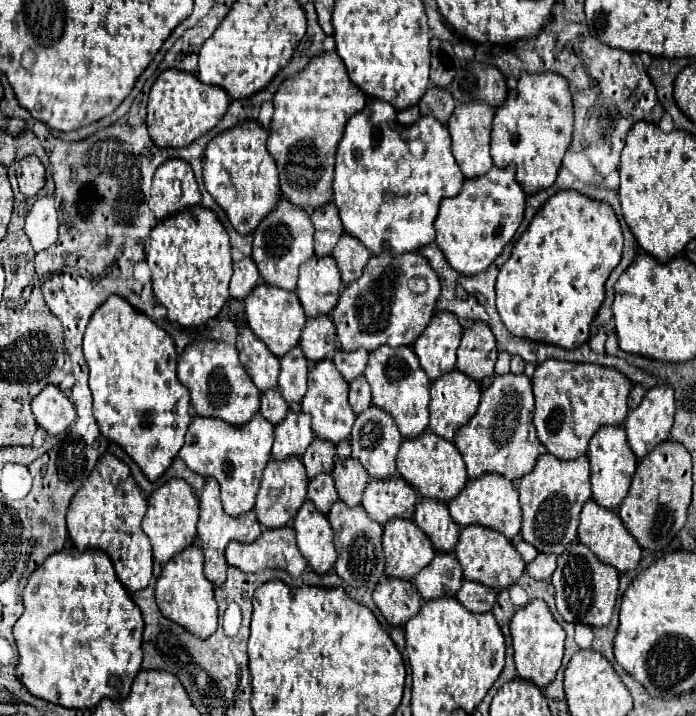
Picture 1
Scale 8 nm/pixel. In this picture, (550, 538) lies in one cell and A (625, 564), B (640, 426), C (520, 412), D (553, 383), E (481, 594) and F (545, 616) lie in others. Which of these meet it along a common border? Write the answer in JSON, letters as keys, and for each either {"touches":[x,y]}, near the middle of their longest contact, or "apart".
{"A":{"touches":[579,518]},"B":"apart","C":{"touches":[532,469]},"D":{"touches":[563,458]},"E":"apart","F":"apart"}

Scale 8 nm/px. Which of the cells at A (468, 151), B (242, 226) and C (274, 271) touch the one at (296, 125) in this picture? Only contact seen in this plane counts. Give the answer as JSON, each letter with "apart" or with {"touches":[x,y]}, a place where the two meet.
{"A":"apart","B":{"touches":[274,162]},"C":{"touches":[294,204]}}

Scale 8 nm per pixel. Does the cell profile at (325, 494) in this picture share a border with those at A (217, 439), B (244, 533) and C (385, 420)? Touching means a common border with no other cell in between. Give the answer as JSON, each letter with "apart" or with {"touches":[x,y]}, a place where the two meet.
{"A":"apart","B":"apart","C":"apart"}

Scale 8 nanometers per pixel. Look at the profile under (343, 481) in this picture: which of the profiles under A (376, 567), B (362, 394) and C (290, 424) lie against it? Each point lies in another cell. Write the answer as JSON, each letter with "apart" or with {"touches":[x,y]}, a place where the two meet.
{"A":{"touches":[348,504]},"B":"apart","C":"apart"}

